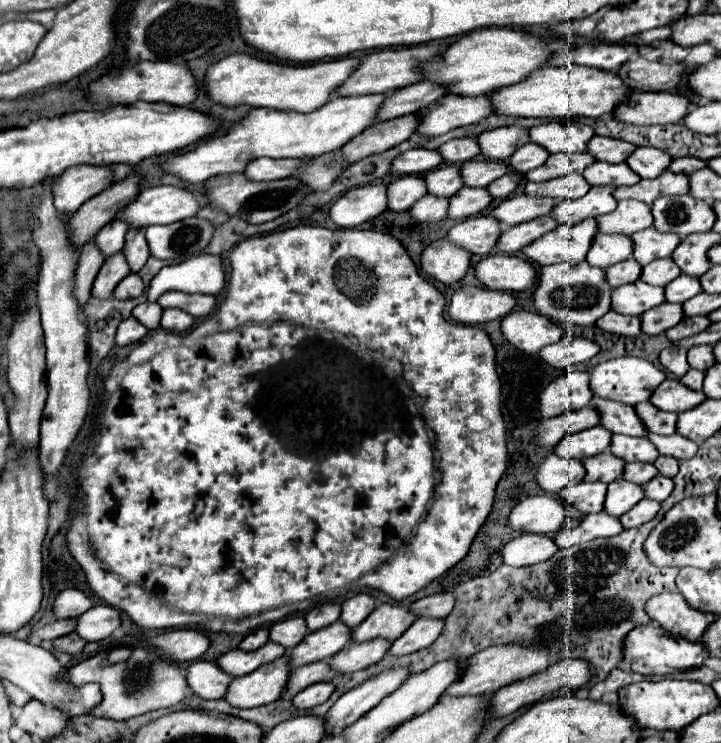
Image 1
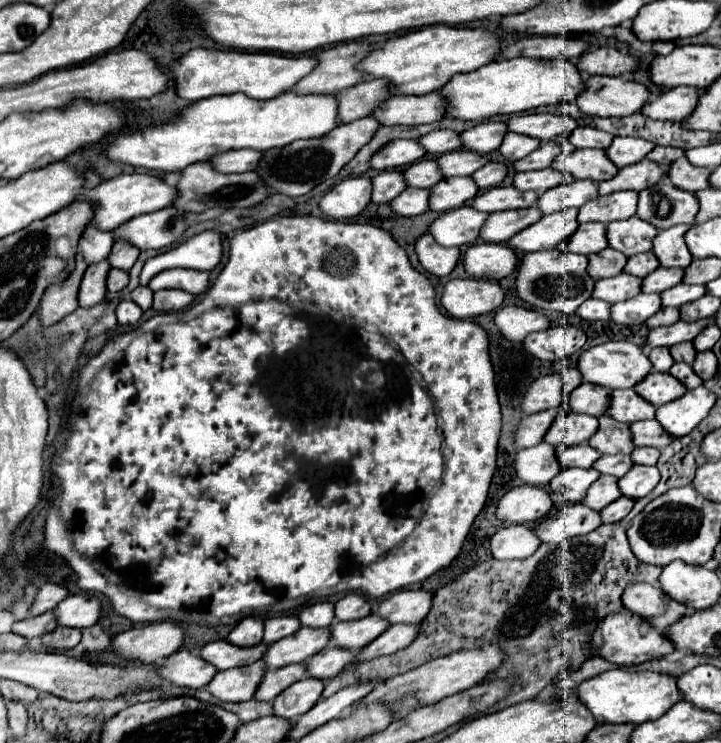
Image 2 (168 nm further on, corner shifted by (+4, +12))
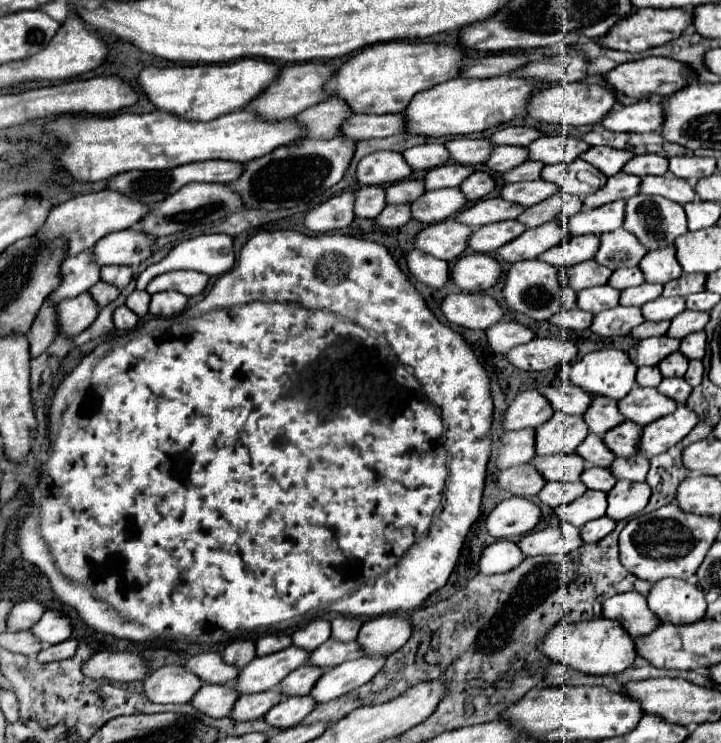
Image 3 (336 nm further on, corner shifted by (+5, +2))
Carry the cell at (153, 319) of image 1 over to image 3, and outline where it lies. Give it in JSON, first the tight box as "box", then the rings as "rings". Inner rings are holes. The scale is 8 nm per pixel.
{"box":[127,290,151,316],"rings":[[[135,290],[133,294],[129,294],[127,298],[127,308],[131,308],[137,316],[145,316],[149,312],[149,302],[151,302],[151,296],[147,292],[139,292]]]}

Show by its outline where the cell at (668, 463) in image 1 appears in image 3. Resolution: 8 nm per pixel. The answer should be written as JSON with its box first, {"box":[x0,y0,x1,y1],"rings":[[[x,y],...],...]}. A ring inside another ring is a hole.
{"box":[609,454,649,482],"rings":[[[635,454],[631,458],[615,458],[613,466],[609,468],[611,474],[615,474],[617,480],[631,480],[631,482],[641,482],[647,478],[649,472],[649,458],[643,454]]]}

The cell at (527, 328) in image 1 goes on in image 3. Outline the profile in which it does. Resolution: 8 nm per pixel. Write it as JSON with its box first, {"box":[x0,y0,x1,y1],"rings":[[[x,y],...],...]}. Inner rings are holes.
{"box":[487,320,535,354],"rings":[[[515,320],[497,322],[495,326],[491,326],[487,330],[489,346],[499,354],[507,354],[511,348],[531,342],[533,336],[535,336],[535,332],[531,328],[527,328],[527,326],[523,326],[523,324],[515,322]]]}

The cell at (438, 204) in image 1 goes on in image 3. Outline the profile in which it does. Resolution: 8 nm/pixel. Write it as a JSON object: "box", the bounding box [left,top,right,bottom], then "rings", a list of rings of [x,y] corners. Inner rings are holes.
{"box":[375,204,411,228],"rings":[[[391,204],[375,218],[381,228],[401,228],[411,220],[411,206],[409,204]]]}

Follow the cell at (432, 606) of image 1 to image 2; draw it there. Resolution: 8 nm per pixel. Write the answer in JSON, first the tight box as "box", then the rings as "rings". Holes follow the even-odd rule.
{"box":[374,590,432,624],"rings":[[[400,590],[382,600],[374,614],[390,624],[420,624],[426,618],[426,612],[430,612],[430,600],[432,594],[424,590]]]}

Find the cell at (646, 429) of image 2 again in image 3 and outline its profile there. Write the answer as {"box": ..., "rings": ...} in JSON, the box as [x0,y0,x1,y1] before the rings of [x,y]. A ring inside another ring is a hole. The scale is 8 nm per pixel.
{"box":[603,422,643,458],"rings":[[[623,422],[621,426],[615,426],[613,430],[609,430],[603,438],[615,456],[629,458],[639,452],[641,430],[643,430],[643,426],[639,426],[635,422]]]}

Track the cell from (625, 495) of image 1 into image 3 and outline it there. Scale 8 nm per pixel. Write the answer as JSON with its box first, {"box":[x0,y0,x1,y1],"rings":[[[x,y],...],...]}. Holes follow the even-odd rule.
{"box":[557,490,607,528],"rings":[[[587,490],[581,498],[577,498],[575,502],[569,502],[565,506],[561,506],[557,510],[557,514],[561,516],[561,520],[581,528],[585,526],[589,520],[601,518],[607,512],[607,494],[601,490]]]}

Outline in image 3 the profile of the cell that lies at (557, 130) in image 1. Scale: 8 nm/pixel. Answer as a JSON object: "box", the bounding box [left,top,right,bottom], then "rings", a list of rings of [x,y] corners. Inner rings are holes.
{"box":[491,126,543,146],"rings":[[[509,126],[509,128],[503,128],[499,132],[495,132],[491,136],[491,142],[493,144],[509,144],[509,146],[529,146],[531,142],[535,142],[537,138],[541,138],[543,134],[535,128],[529,128],[529,126]]]}

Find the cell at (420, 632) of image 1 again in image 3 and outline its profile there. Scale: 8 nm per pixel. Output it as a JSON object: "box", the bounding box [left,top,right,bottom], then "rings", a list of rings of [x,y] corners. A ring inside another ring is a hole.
{"box":[311,656,387,702],"rings":[[[365,656],[359,660],[345,662],[341,666],[329,668],[323,678],[313,686],[311,696],[315,702],[327,702],[333,698],[339,698],[341,694],[347,694],[349,690],[355,690],[357,686],[369,682],[385,664],[387,656]]]}

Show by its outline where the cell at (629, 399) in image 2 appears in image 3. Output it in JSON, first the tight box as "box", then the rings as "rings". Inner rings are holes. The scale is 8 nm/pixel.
{"box":[583,396,625,434],"rings":[[[595,396],[593,398],[593,406],[587,410],[583,420],[587,422],[587,426],[589,426],[589,430],[593,434],[605,434],[611,428],[623,424],[625,416],[619,412],[617,400]]]}

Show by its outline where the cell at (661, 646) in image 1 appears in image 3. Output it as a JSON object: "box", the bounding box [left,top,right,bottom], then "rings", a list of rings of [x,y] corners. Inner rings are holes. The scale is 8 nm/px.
{"box":[539,618,637,676],"rings":[[[599,618],[585,624],[559,622],[547,634],[545,642],[539,644],[539,650],[551,660],[559,660],[573,670],[579,670],[583,674],[593,674],[593,676],[625,672],[637,660],[637,648],[633,644],[633,638],[625,632],[625,628],[619,622],[609,618]]]}

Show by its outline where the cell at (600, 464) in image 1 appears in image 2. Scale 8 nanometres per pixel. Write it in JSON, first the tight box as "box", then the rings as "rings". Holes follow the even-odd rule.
{"box":[556,442,600,468],"rings":[[[582,442],[576,446],[558,446],[556,456],[562,468],[590,468],[600,456],[600,452],[594,450],[588,442]]]}

